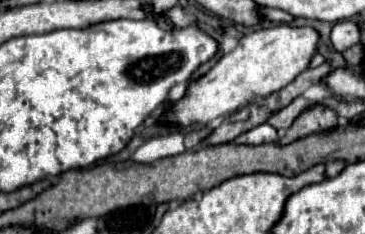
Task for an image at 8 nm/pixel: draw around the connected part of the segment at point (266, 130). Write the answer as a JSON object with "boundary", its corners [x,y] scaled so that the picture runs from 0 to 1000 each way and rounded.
{"boundary":[[[704,534],[688,560],[660,568],[644,611],[649,620],[721,620],[721,611],[748,611],[759,603],[759,551],[748,551],[742,534]]]}

